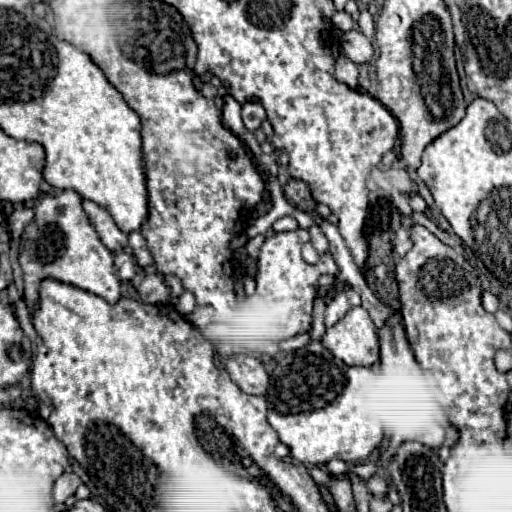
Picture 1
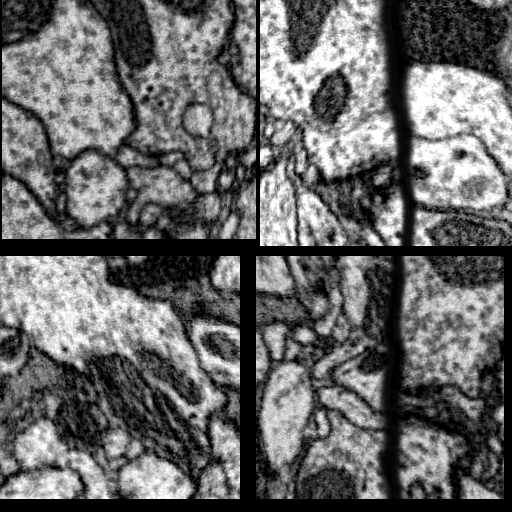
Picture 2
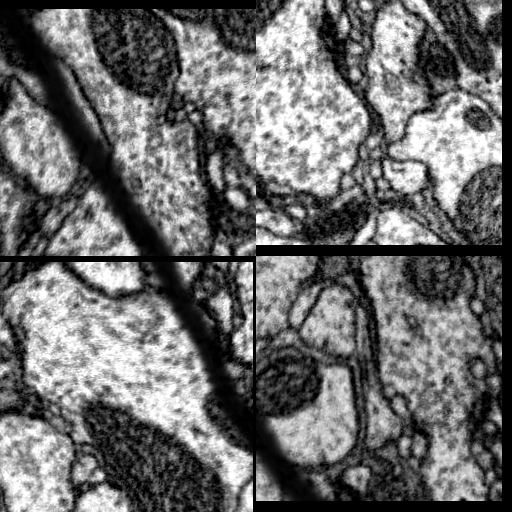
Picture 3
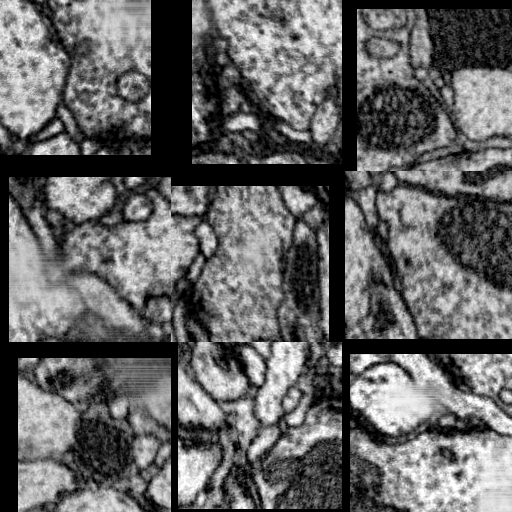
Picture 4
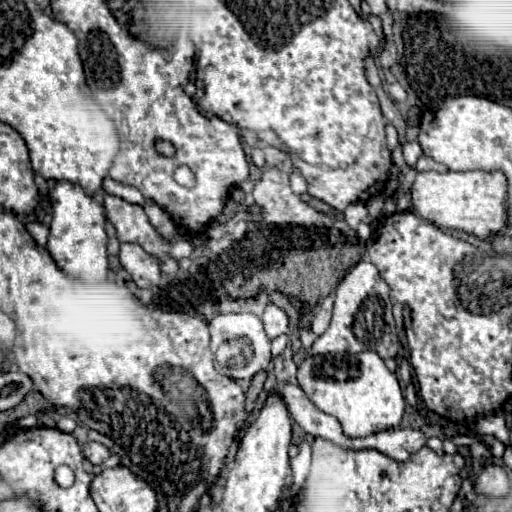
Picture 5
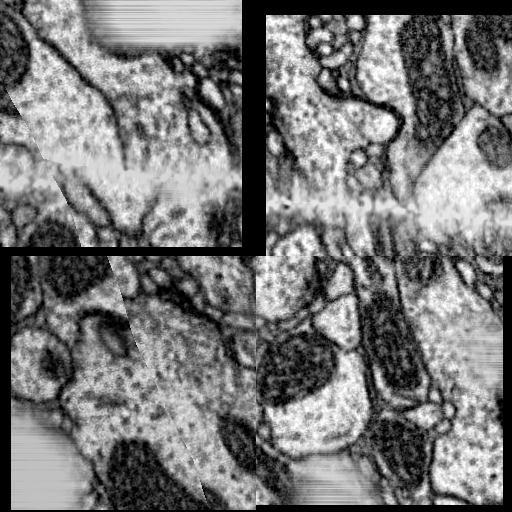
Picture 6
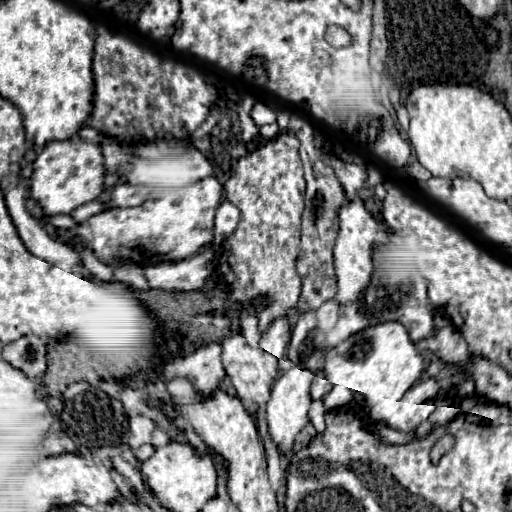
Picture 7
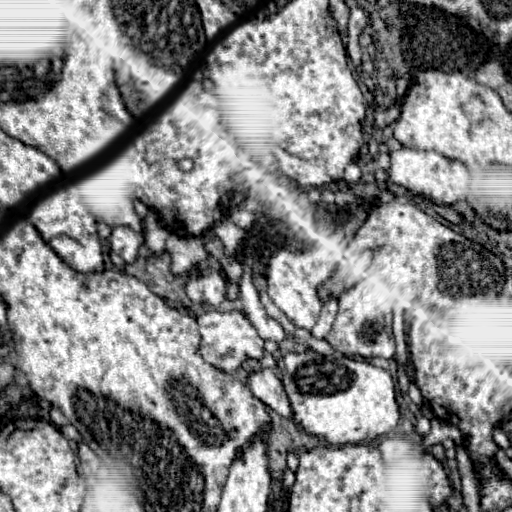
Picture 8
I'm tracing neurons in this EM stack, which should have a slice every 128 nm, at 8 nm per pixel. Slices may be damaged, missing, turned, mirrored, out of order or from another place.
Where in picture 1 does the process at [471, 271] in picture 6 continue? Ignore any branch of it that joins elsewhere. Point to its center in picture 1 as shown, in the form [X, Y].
[490, 303]

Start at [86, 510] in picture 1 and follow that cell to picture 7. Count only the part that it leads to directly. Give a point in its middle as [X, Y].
[182, 481]

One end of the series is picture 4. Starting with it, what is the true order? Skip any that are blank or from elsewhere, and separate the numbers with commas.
4, 7, 2, 5, 8, 3, 1, 6

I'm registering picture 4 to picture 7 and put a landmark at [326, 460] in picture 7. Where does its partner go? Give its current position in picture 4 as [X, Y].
[312, 460]

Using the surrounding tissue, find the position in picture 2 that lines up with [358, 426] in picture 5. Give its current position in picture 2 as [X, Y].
[374, 408]

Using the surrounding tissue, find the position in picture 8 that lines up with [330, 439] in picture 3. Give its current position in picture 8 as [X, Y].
[363, 427]

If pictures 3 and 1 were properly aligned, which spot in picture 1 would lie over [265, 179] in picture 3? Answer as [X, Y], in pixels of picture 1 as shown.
[304, 181]

